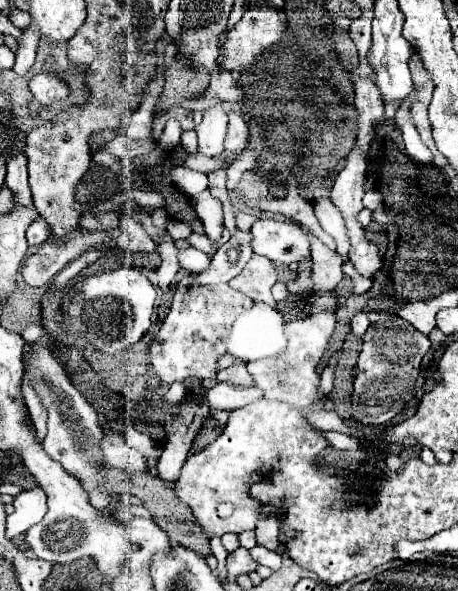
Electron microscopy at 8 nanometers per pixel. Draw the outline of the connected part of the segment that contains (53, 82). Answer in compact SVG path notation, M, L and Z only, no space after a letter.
M39 72L29 80L29 90L33 98L41 104L41 108L47 108L59 100L65 100L69 96L69 88L61 84L53 74Z

